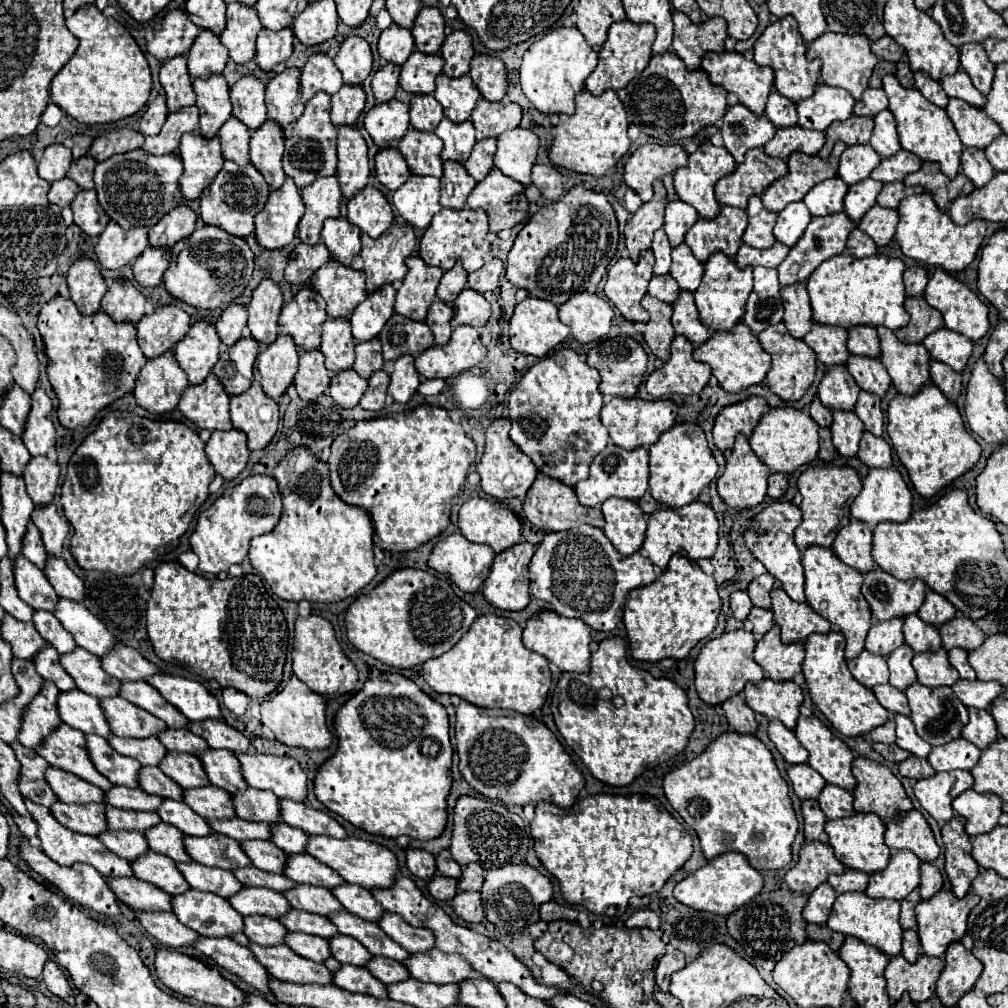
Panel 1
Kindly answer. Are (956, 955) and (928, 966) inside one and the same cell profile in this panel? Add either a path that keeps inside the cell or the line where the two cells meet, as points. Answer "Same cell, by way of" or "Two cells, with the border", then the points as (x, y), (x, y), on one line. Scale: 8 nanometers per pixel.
Two cells, with the border (935, 994), (936, 983), (938, 982), (938, 979), (940, 978), (940, 975), (942, 974), (942, 971), (945, 967), (944, 958)

